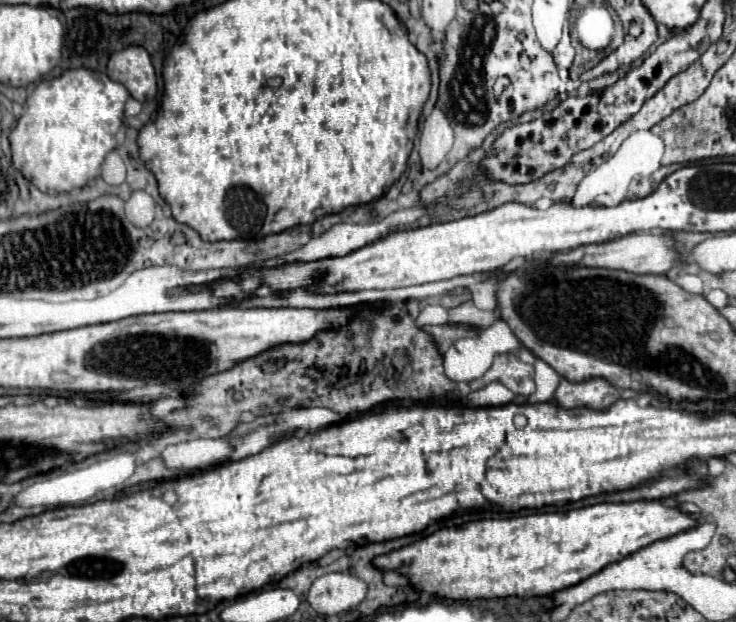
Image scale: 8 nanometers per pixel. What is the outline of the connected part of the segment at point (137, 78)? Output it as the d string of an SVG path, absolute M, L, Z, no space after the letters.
M130 46L110 56L110 74L114 82L128 88L130 96L144 102L156 96L156 74L148 52L142 46Z

